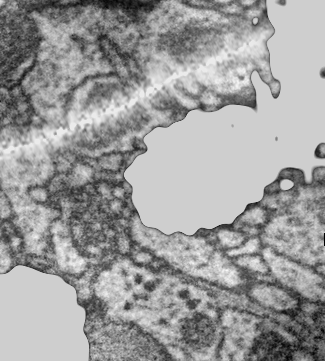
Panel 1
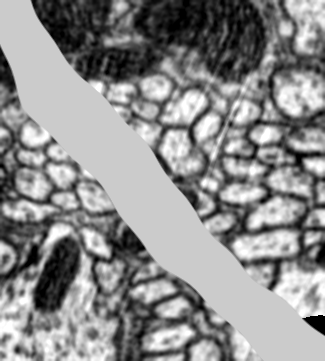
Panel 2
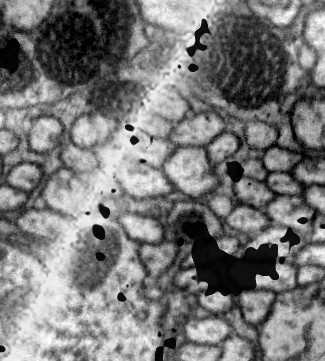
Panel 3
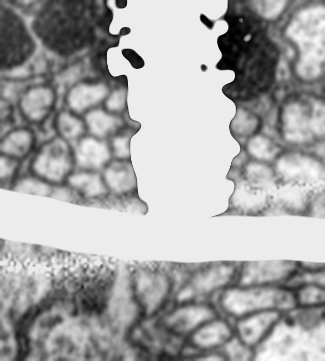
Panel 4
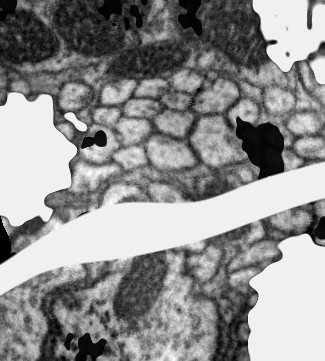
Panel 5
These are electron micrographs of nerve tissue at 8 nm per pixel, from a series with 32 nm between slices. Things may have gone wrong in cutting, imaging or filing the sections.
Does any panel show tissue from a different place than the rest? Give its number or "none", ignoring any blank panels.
1

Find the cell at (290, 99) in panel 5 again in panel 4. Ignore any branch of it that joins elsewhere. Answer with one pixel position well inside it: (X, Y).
(242, 122)

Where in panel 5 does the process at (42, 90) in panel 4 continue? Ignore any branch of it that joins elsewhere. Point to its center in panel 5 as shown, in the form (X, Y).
(75, 96)

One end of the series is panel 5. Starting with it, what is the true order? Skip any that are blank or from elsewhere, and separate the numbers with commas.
5, 2, 3, 4

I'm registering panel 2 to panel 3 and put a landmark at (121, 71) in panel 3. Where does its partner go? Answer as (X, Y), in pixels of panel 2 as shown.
(104, 39)

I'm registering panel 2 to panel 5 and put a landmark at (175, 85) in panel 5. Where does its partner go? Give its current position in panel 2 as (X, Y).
(145, 93)

